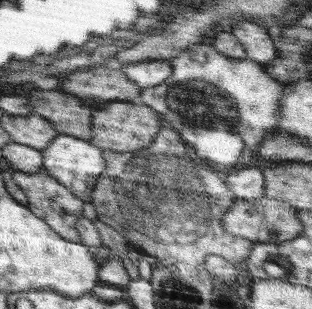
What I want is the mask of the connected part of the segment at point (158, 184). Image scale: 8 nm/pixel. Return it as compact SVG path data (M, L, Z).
M168 124L161 126L161 130L147 148L129 154L104 149L103 159L105 170L98 176L91 194L91 203L95 207L97 218L125 237L128 245L143 252L145 260L151 266L161 264L171 270L172 265L178 262L191 269L204 268L207 256L212 255L221 256L231 265L237 265L250 256L255 242L233 236L219 225L221 216L237 199L223 181L225 172L213 172L208 167L209 164L195 164L195 156L191 156L189 144Z

